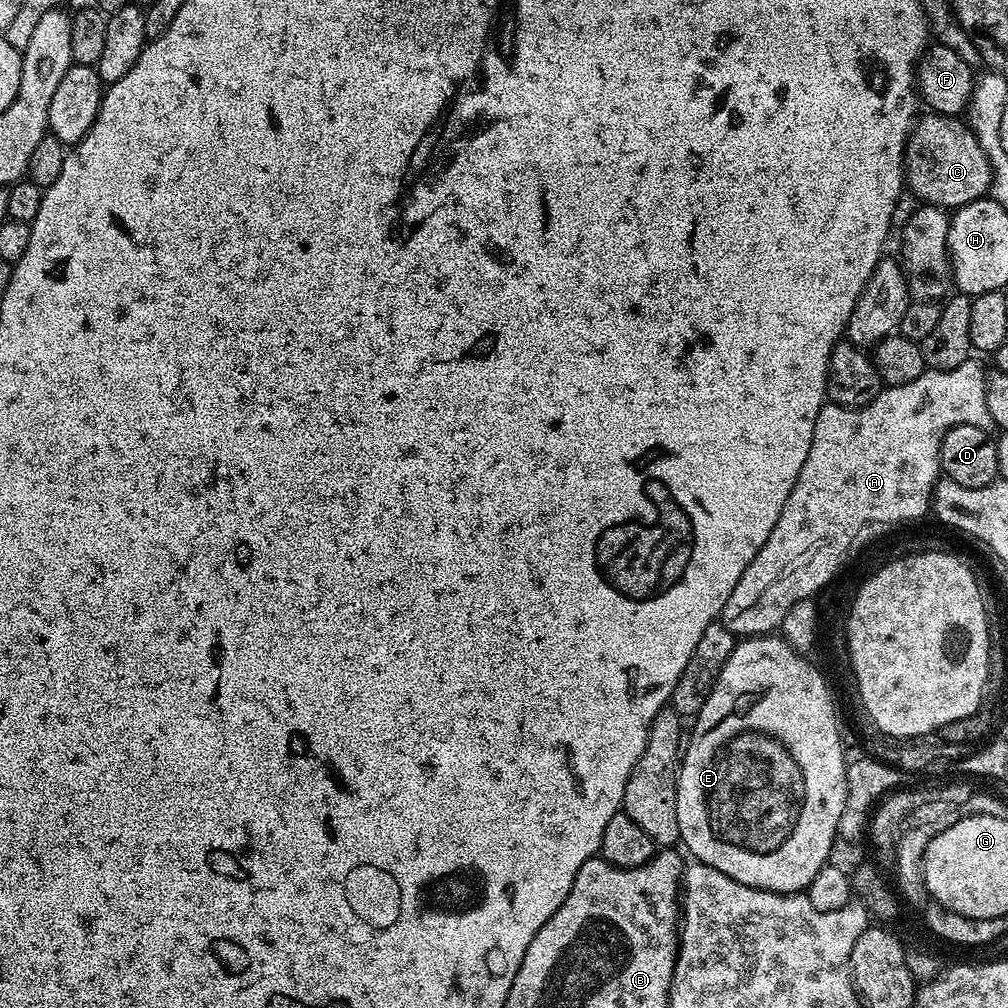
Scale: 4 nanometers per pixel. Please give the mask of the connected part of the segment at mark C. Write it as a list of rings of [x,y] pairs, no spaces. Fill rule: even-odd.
[[[921,115],[912,125],[908,144],[904,147],[904,179],[907,191],[913,192],[925,205],[945,210],[955,210],[975,200],[985,199],[993,184],[992,166],[978,138],[963,119],[955,116]]]

